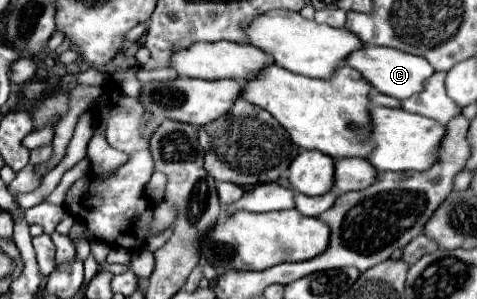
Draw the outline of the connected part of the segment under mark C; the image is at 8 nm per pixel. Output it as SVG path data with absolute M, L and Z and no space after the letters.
M363 46L359 50L355 50L353 54L349 54L349 58L345 60L351 68L355 68L361 76L365 76L367 82L371 82L371 86L387 96L393 96L397 100L405 100L417 92L421 92L423 82L435 72L429 62L425 62L425 58L415 56L415 54L405 54L401 50L393 50L393 48L381 48L381 46Z

